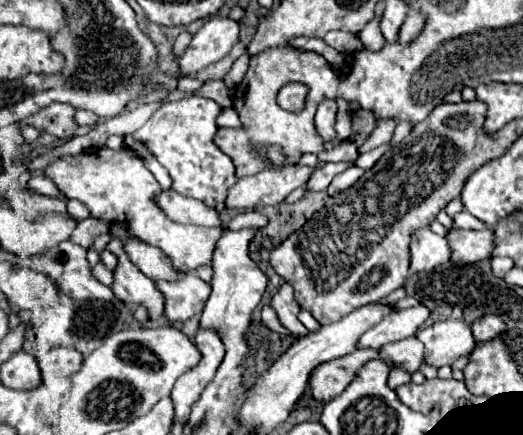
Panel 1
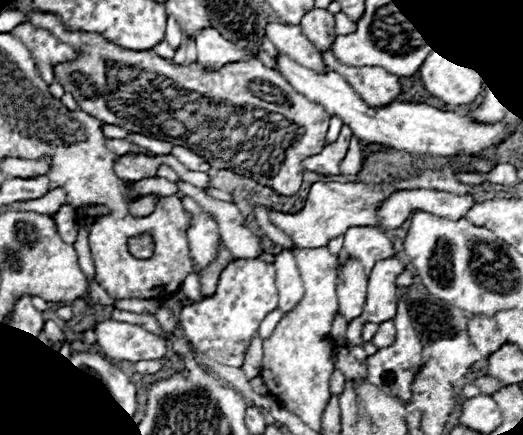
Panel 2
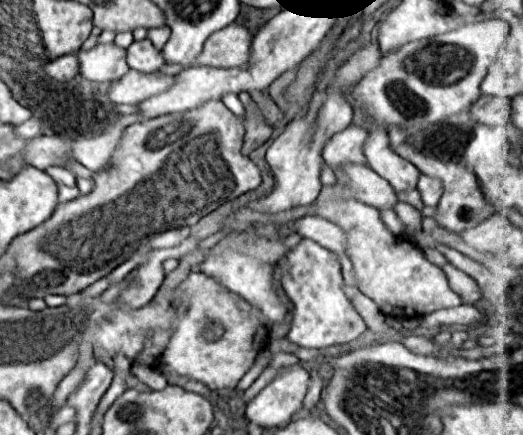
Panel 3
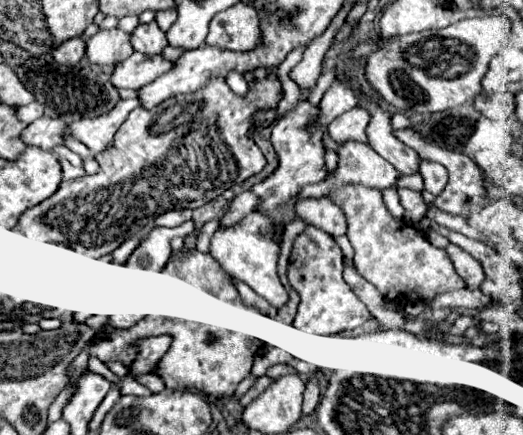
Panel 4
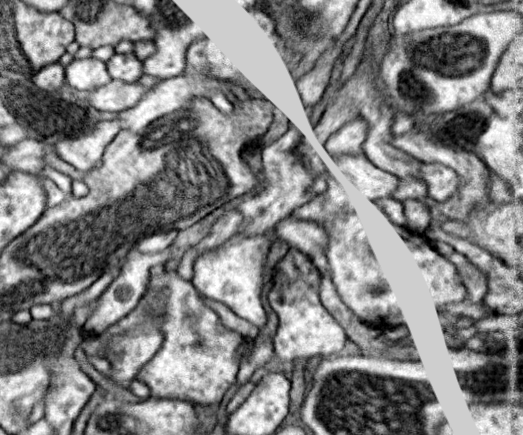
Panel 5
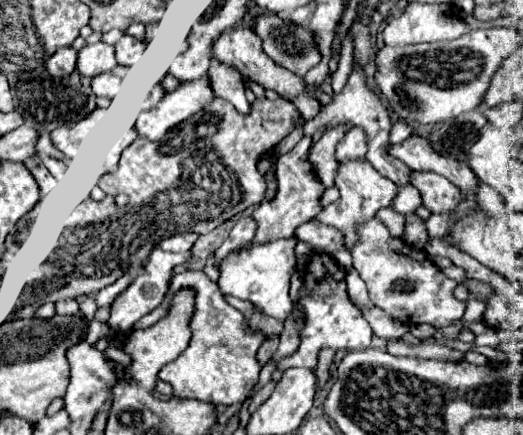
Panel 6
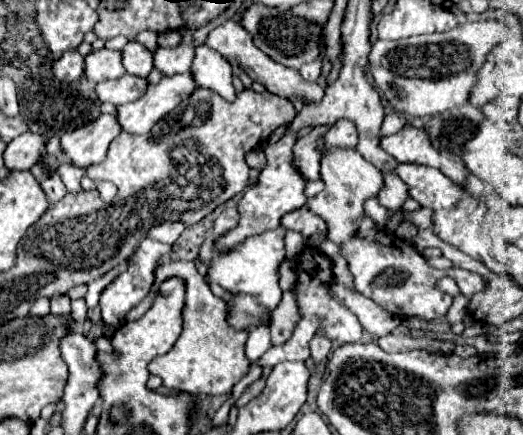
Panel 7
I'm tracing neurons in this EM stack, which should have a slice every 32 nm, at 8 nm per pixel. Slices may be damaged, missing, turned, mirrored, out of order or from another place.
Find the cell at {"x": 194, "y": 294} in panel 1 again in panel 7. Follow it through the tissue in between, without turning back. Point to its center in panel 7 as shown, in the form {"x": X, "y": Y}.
{"x": 344, "y": 134}

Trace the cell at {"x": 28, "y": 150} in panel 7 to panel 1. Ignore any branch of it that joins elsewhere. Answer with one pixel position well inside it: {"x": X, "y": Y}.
{"x": 471, "y": 246}

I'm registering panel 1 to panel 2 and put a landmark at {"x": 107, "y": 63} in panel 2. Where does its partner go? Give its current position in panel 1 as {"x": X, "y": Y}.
{"x": 469, "y": 150}

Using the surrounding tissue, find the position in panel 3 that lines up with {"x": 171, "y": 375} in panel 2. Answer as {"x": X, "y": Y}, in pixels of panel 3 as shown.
{"x": 332, "y": 385}

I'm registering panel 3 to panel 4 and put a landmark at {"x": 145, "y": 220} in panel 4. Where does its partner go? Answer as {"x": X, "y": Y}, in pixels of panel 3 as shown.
{"x": 139, "y": 241}

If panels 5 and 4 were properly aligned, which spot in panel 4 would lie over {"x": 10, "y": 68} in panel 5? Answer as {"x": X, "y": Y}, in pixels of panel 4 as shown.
{"x": 32, "y": 42}

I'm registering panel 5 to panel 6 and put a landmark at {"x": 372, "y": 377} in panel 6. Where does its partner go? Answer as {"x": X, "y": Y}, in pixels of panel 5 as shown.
{"x": 347, "y": 383}

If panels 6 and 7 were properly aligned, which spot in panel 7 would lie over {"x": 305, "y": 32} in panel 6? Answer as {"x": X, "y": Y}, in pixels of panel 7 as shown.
{"x": 300, "y": 29}

